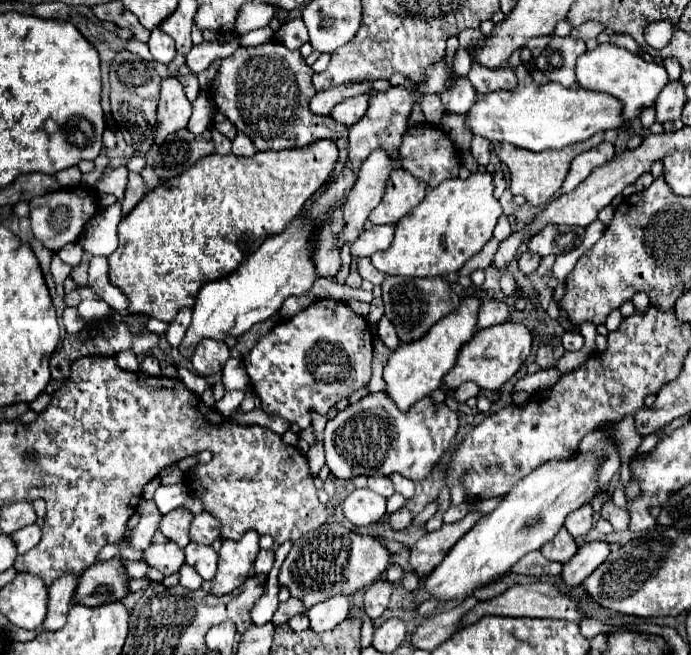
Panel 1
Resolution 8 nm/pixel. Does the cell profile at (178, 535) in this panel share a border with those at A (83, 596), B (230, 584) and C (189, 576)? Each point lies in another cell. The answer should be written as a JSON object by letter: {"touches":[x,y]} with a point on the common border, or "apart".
{"A":"apart","B":"apart","C":"apart"}

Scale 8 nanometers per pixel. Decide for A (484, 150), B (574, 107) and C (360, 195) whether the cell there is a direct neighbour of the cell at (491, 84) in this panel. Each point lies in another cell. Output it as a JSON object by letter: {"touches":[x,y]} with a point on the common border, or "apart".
{"A":"apart","B":{"touches":[505,89]},"C":"apart"}

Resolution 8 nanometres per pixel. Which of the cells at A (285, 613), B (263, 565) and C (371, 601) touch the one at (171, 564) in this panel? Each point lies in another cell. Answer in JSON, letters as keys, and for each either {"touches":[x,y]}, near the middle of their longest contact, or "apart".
{"A":"apart","B":"apart","C":"apart"}

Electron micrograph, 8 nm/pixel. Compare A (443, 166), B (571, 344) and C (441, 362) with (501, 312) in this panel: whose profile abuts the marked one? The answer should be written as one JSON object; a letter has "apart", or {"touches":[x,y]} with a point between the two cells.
{"A":"apart","B":"apart","C":{"touches":[477,313]}}

